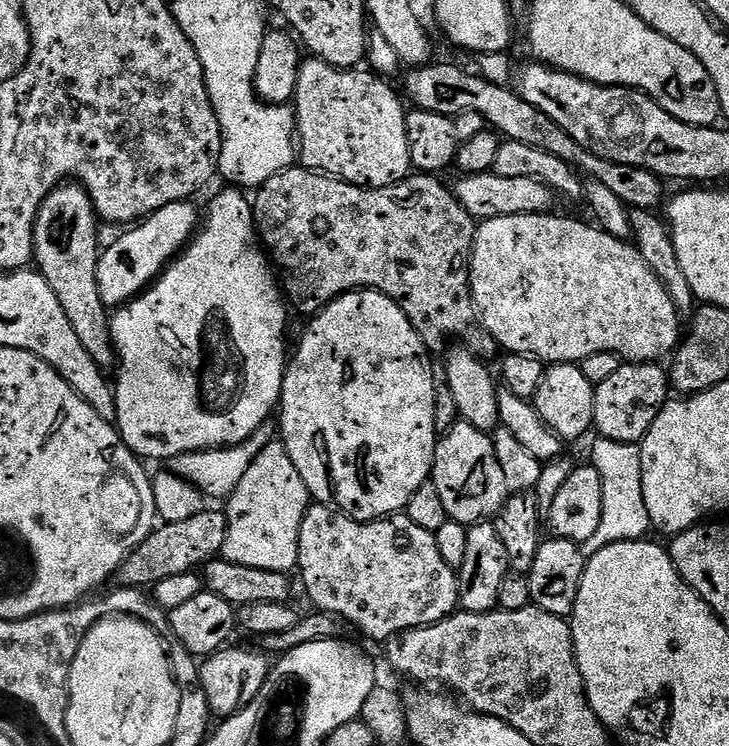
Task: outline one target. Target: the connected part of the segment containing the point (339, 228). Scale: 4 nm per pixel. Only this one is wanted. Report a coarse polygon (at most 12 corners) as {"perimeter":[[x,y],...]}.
{"perimeter":[[293,166],[254,192],[287,303],[381,292],[429,353],[498,352],[477,220],[432,174]]}

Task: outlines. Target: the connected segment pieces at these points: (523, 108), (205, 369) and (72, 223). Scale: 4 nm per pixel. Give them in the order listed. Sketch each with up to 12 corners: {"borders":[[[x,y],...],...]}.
{"borders":[[[456,64],[411,69],[416,108],[482,114],[504,140],[534,146],[602,182],[630,210],[656,212],[666,184],[598,158],[511,87]],[[224,312],[204,316],[191,368],[198,402],[244,400],[244,351]],[[84,185],[38,210],[35,271],[100,368],[117,363]]]}

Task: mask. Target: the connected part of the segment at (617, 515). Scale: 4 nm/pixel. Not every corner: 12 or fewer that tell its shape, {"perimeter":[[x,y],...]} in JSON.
{"perimeter":[[596,438],[602,522],[591,543],[643,540],[639,444]]}

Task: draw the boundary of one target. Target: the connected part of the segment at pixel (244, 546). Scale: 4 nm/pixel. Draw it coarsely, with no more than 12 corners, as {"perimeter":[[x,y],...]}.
{"perimeter":[[281,440],[226,501],[221,559],[291,573],[309,488]]}

